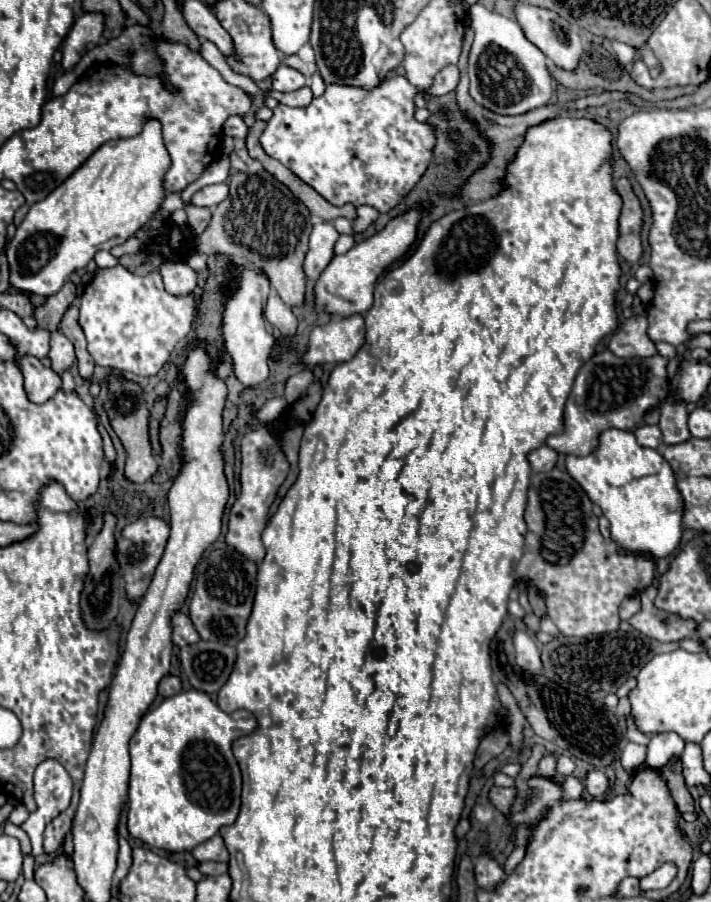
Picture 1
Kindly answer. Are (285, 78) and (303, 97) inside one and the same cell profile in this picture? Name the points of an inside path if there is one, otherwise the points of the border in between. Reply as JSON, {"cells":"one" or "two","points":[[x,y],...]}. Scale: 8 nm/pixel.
{"cells":"two","points":[[271,91],[287,93],[294,92],[294,90],[299,90],[300,88],[303,88],[305,85],[308,84]]}

